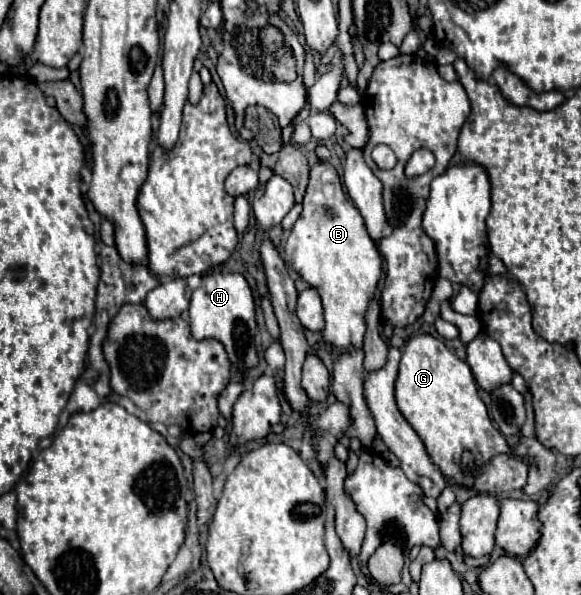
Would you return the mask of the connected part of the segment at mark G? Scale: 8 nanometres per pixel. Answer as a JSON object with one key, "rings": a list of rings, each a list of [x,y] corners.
{"rings":[[[421,333],[405,341],[403,361],[399,363],[399,377],[395,383],[395,399],[407,423],[421,437],[431,461],[455,483],[473,483],[461,469],[461,455],[465,449],[473,451],[477,465],[509,451],[505,437],[493,427],[487,415],[469,365],[451,353],[437,337]]]}

